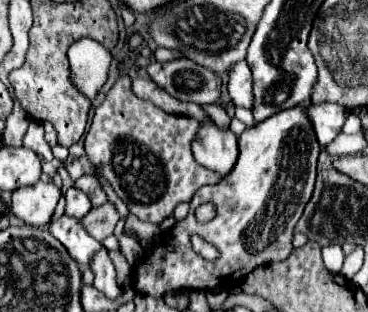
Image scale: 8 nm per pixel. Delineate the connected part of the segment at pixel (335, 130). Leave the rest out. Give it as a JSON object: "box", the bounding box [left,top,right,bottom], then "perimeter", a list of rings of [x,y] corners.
{"box":[306,102,348,146],"perimeter":[[[328,102],[310,104],[306,114],[314,126],[320,146],[330,144],[340,134],[344,120],[348,118],[348,110],[344,110],[342,106],[336,106],[336,104],[328,104]]]}

